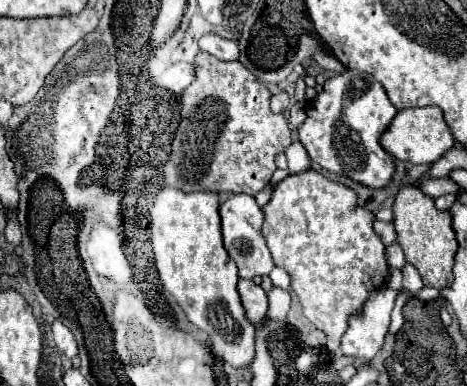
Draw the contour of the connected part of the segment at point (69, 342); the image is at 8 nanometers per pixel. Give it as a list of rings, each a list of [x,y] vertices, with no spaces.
[[[51,322],[51,332],[53,332],[53,340],[59,352],[63,352],[67,358],[73,358],[77,354],[77,344],[71,330],[61,322]]]

